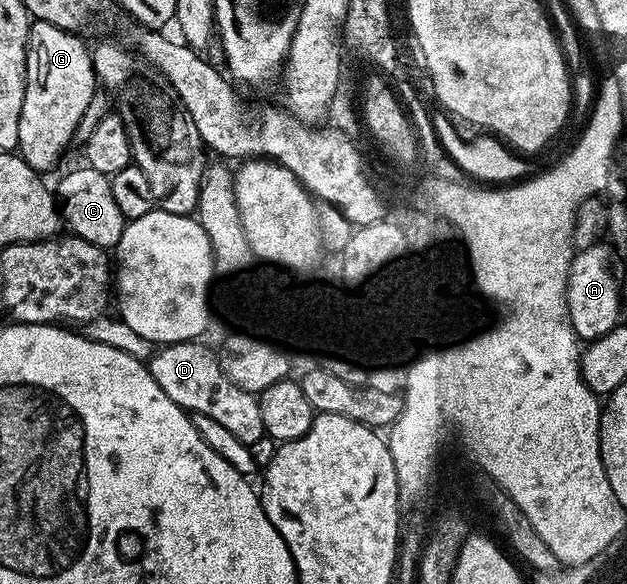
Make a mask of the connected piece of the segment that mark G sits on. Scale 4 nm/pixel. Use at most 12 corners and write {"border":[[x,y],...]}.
{"border":[[31,21],[17,153],[47,172],[96,90],[91,51]]}

